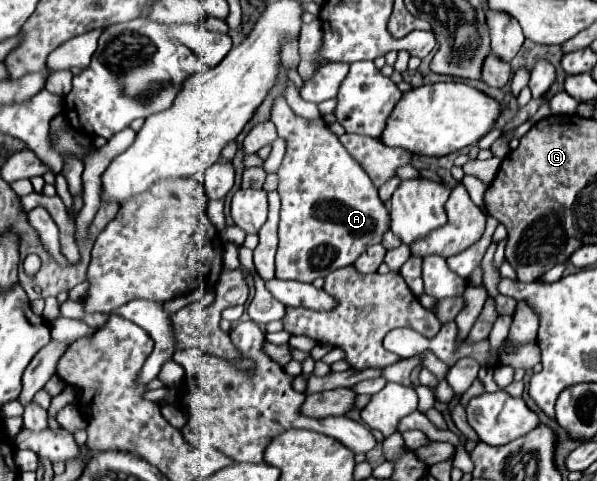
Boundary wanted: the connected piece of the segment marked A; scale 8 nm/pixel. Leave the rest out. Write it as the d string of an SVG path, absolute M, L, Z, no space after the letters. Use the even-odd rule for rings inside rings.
M277 96L271 108L271 120L277 126L281 138L287 140L285 158L277 170L279 186L277 192L281 196L281 220L279 220L279 248L275 258L275 276L283 280L299 280L313 282L315 278L323 278L329 272L351 266L359 254L363 254L369 246L379 244L383 234L389 230L389 212L385 204L377 196L377 188L371 184L365 168L353 160L353 156L343 148L339 138L329 132L325 120L303 120L293 114L283 96Z

